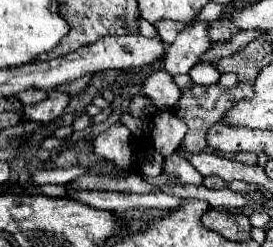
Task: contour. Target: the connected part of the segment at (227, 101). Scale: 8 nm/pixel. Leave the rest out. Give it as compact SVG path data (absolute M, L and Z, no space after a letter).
M239 83L239 87L235 87L235 89L223 89L219 85L211 85L211 87L191 85L189 89L181 89L181 99L175 103L171 113L179 115L185 121L185 125L189 127L189 131L185 133L185 139L183 139L183 147L191 153L209 153L205 133L211 127L211 123L217 123L225 115L225 111L229 111L241 99L249 99L249 97L253 97L253 87L245 85L245 83Z

